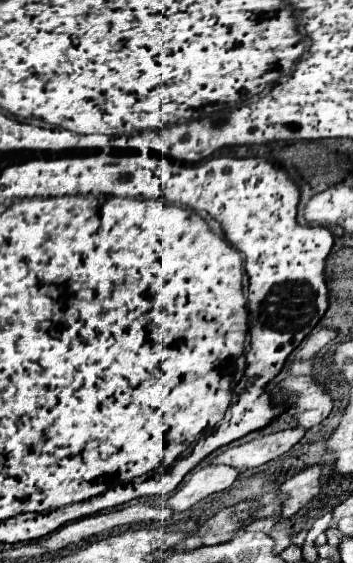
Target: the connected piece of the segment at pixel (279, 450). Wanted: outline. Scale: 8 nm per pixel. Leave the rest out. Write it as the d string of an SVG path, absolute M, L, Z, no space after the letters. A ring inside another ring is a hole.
M292 428L292 430L282 430L276 434L260 436L244 444L230 444L216 458L212 458L210 464L226 464L226 466L236 468L238 472L244 472L244 470L262 466L264 462L282 456L302 436L304 436L304 428Z

